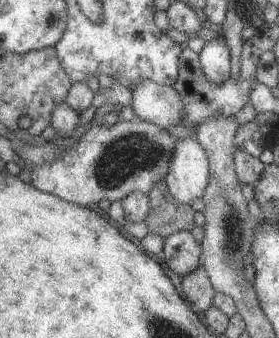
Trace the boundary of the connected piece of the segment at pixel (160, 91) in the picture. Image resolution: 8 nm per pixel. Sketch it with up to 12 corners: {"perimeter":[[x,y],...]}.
{"perimeter":[[145,79],[129,90],[135,118],[180,124],[173,87]]}

